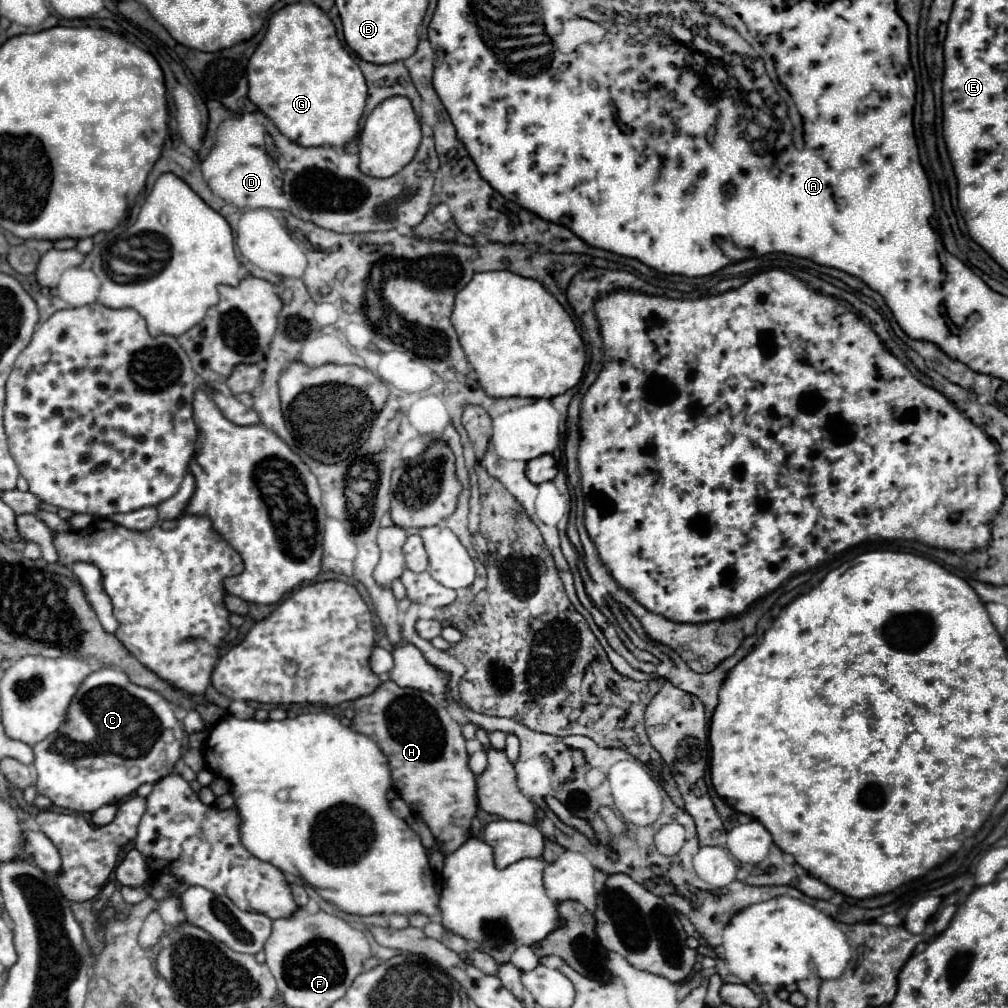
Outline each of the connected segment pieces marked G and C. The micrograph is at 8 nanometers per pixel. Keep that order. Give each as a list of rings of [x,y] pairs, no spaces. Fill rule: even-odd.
[[[295,2],[275,12],[267,24],[265,38],[253,52],[247,64],[249,100],[269,116],[275,126],[297,144],[303,146],[337,146],[343,148],[351,138],[357,136],[359,118],[365,108],[367,86],[359,66],[345,52],[337,38],[335,26],[329,16],[311,2]]]
[[[101,668],[87,676],[69,708],[69,720],[63,732],[47,736],[35,744],[37,760],[37,792],[51,798],[59,808],[71,812],[95,812],[97,808],[123,800],[133,794],[145,782],[157,782],[171,772],[175,762],[181,758],[183,724],[175,718],[171,704],[157,692],[131,684],[127,674],[117,668]]]

